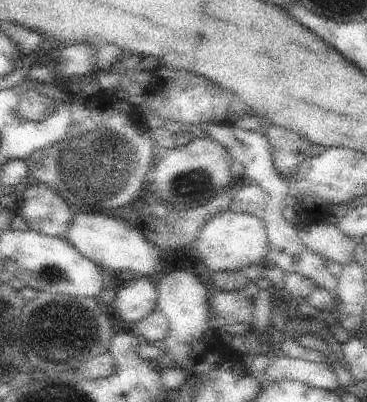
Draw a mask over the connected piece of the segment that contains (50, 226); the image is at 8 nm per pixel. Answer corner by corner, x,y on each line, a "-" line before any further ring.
34,181
30,183
20,196
18,214
27,222
29,229
65,238
75,213
56,190

